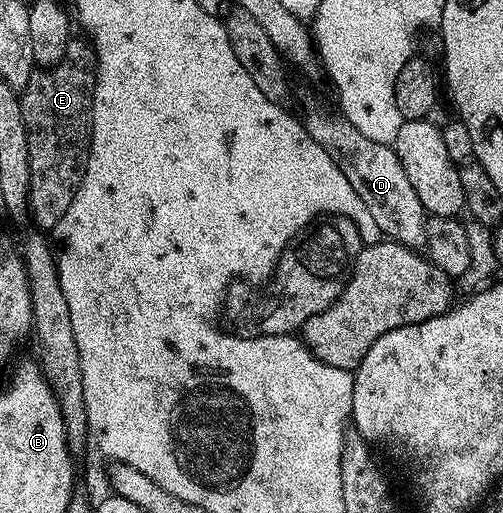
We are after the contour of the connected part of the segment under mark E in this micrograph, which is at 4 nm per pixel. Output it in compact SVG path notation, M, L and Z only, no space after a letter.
M70 38L67 53L54 67L42 67L31 73L31 81L20 91L23 125L27 129L27 153L31 161L28 214L41 227L56 228L67 213L75 193L83 181L89 160L89 141L93 125L93 88L97 81L97 52L88 38Z

